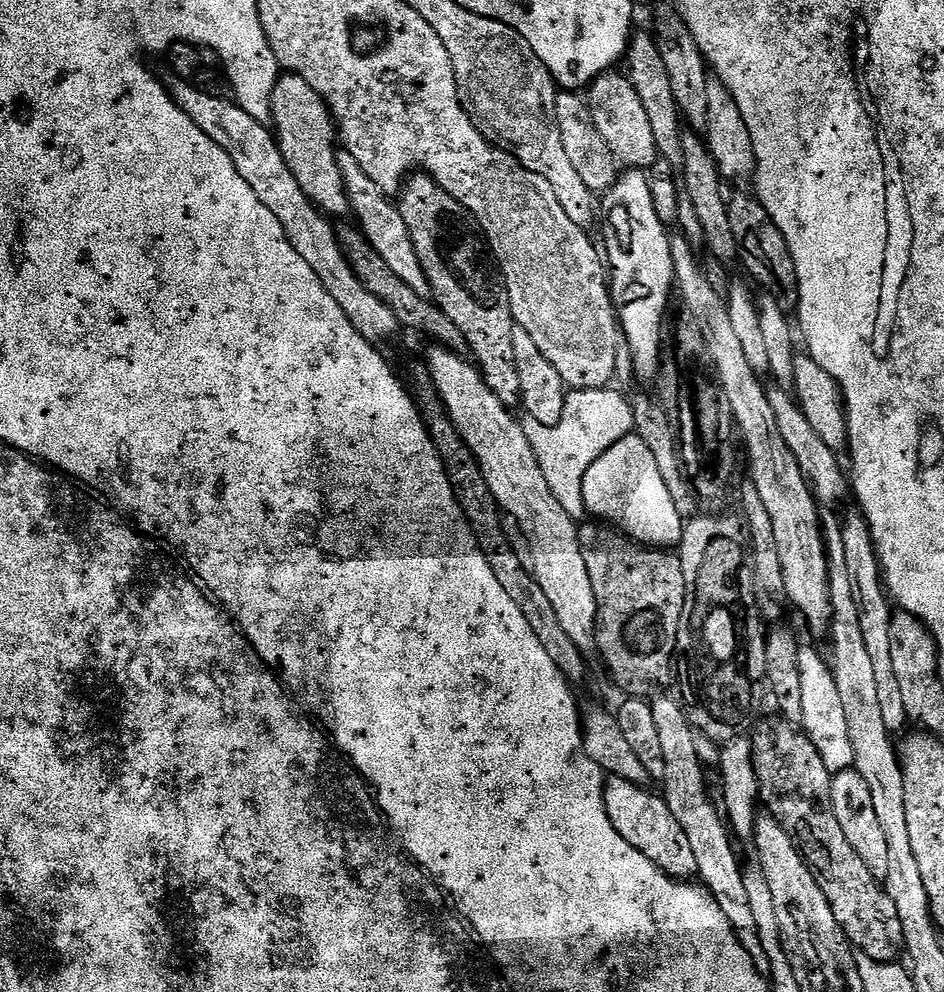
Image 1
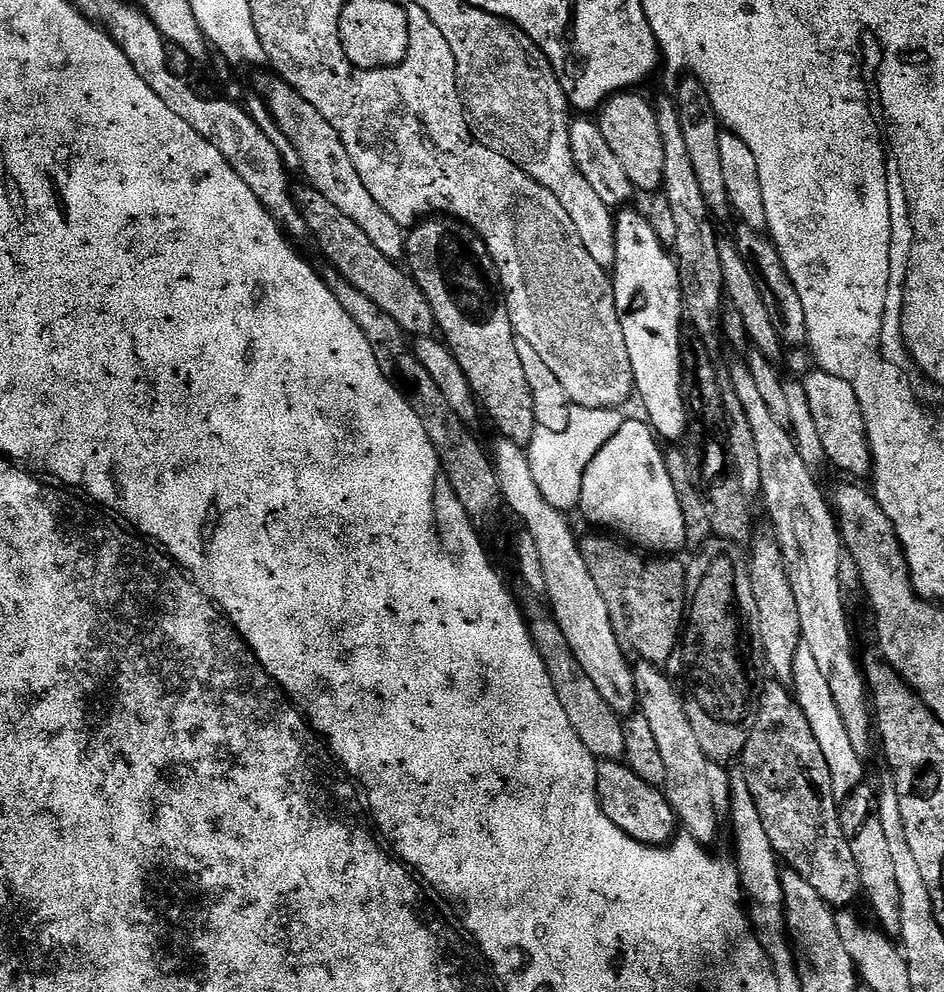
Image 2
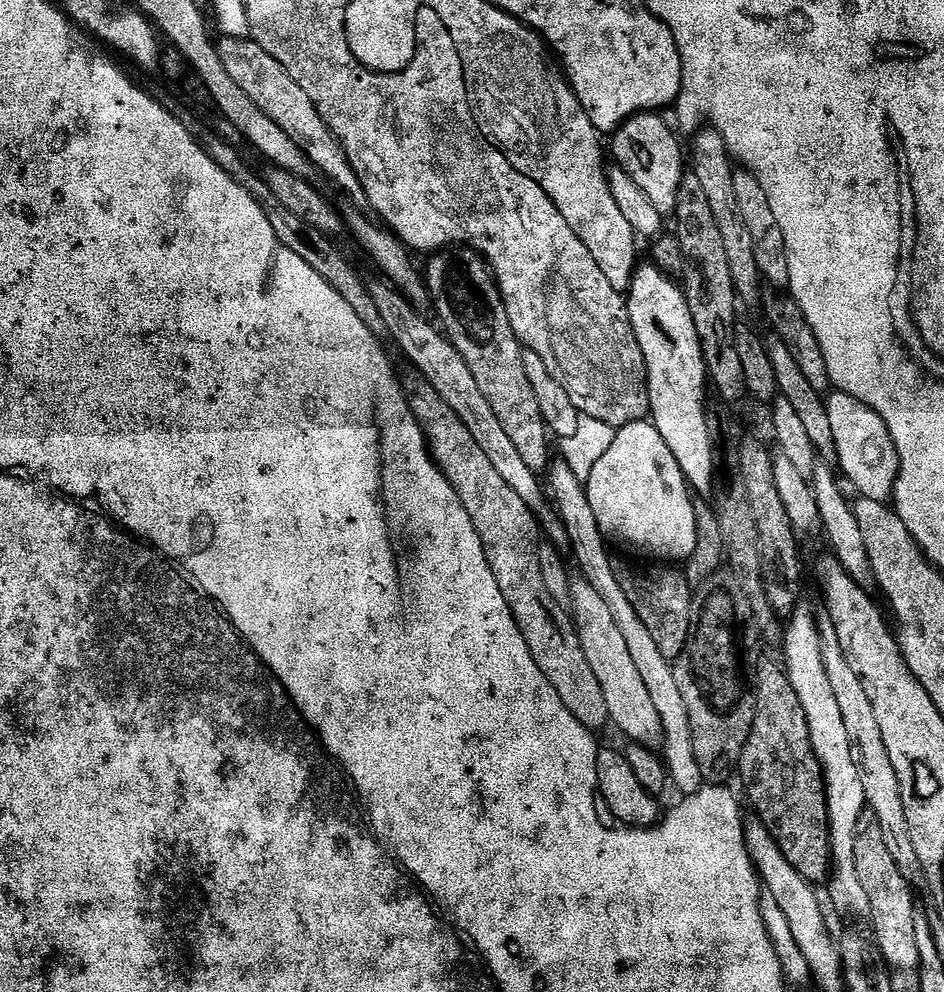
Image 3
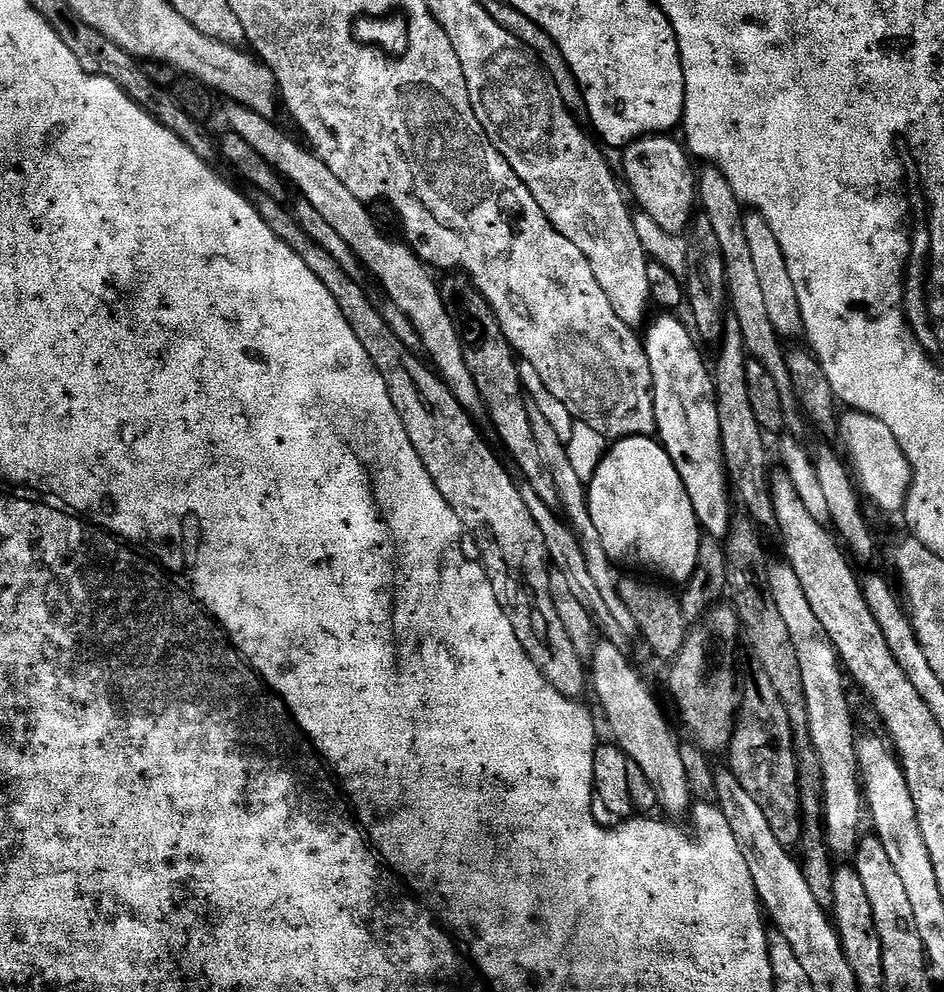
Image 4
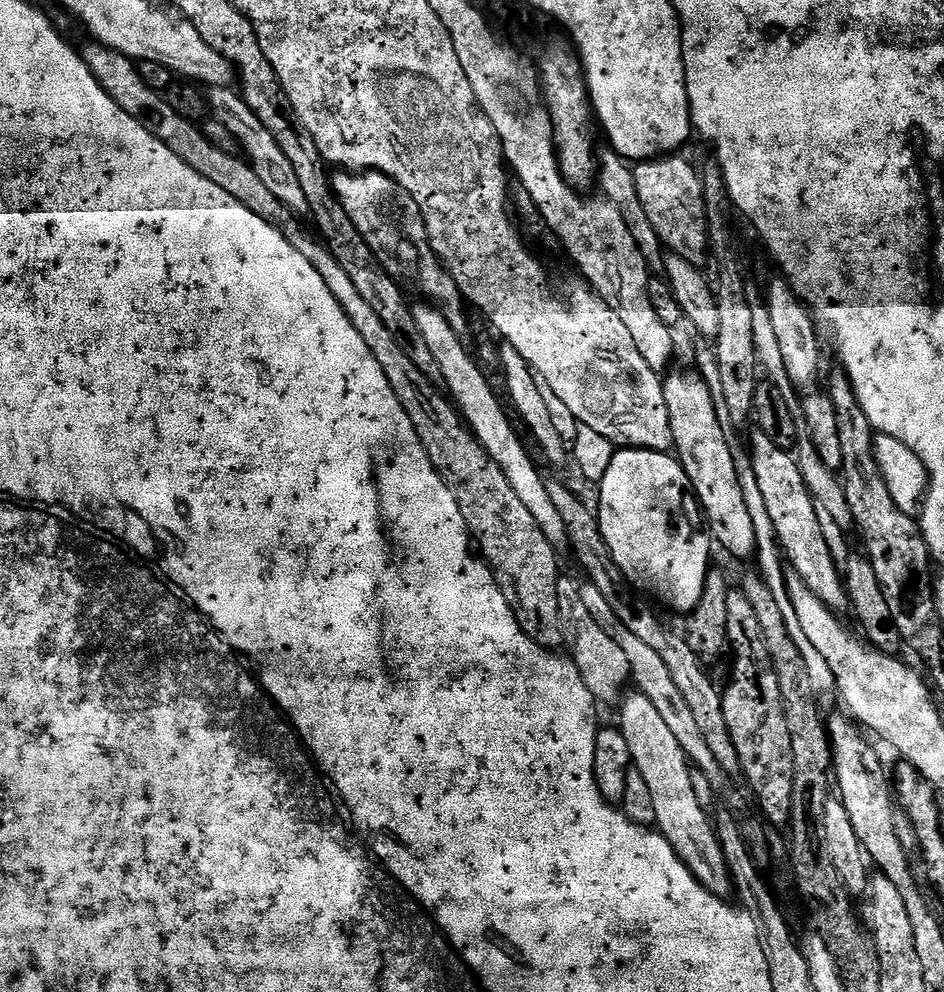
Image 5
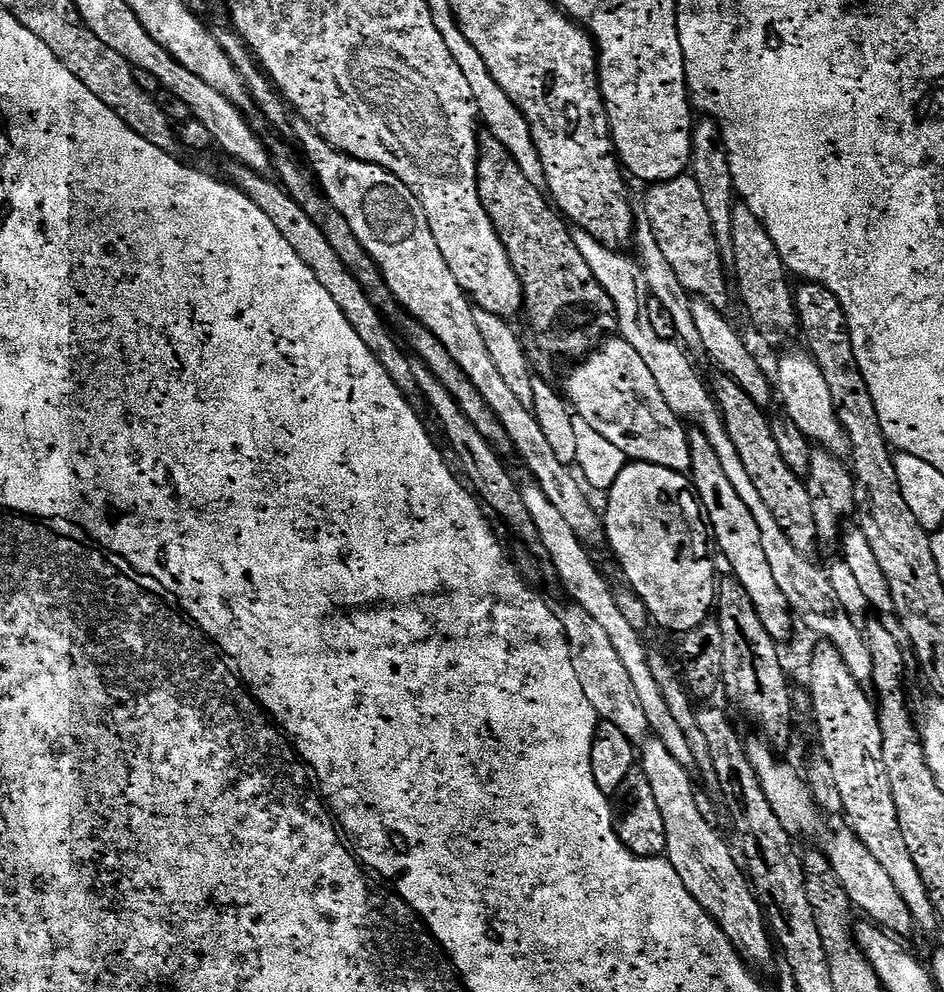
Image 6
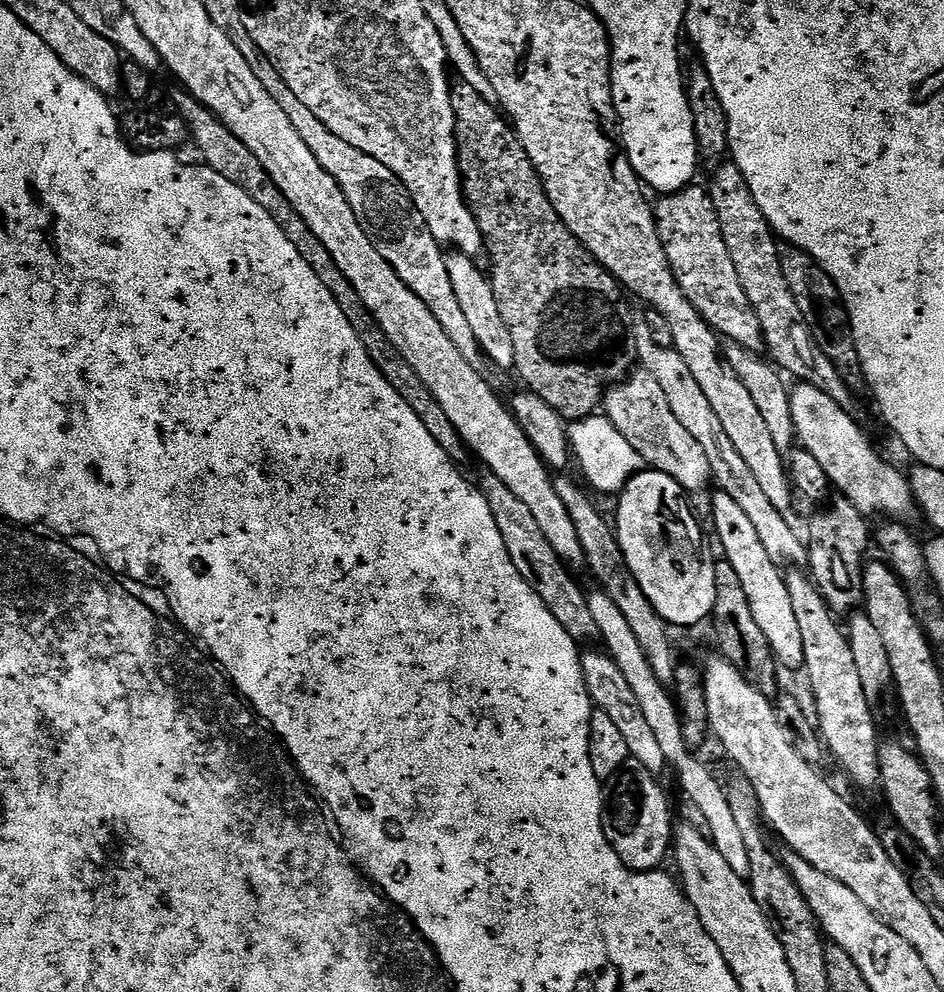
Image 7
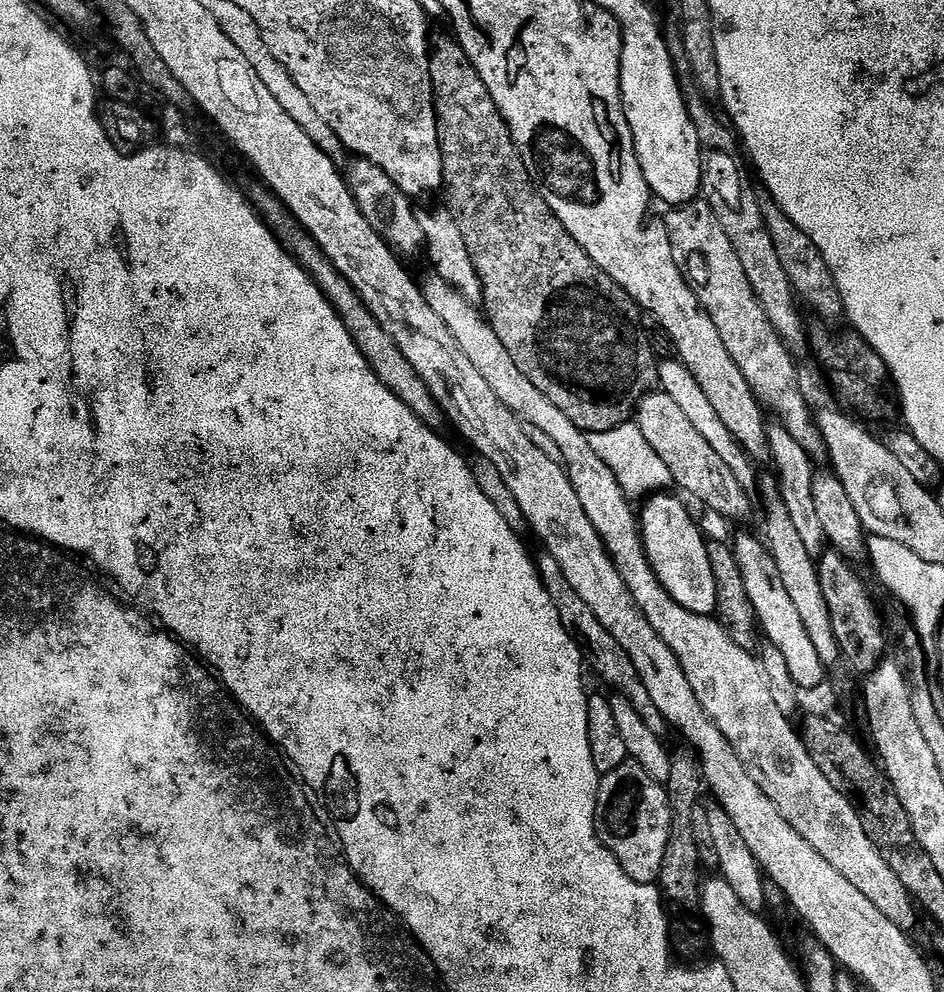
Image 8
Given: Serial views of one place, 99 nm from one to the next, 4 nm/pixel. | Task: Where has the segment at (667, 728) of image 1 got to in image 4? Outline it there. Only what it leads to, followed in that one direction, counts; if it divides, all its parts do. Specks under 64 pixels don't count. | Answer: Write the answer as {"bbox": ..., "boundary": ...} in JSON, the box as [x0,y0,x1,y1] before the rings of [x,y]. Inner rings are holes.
{"bbox":[531,411,637,634],"boundary":[[[533,411],[531,425],[534,426],[534,436],[538,438],[538,450],[542,450],[542,458],[554,478],[554,486],[558,486],[558,496],[563,515],[580,539],[582,554],[586,554],[586,567],[589,568],[590,574],[594,577],[594,582],[598,586],[598,591],[602,593],[602,599],[609,607],[610,614],[614,614],[614,622],[618,622],[618,626],[622,626],[622,630],[626,634],[635,633],[637,627],[634,622],[634,614],[630,614],[630,606],[626,606],[626,602],[622,602],[622,594],[620,593],[621,573],[616,573],[618,571],[617,565],[606,554],[606,550],[602,546],[602,538],[598,538],[594,518],[590,518],[588,484],[578,478],[577,471],[574,470],[573,463],[570,462],[568,446],[562,442],[562,438],[558,438],[554,426],[550,426],[550,422],[546,422],[546,414]]]}

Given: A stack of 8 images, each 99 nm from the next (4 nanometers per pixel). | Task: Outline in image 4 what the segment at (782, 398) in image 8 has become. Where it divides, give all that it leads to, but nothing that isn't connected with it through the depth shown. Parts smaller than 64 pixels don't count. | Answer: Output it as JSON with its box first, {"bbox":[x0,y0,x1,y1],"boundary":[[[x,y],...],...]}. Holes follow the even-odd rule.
{"bbox":[622,134,698,234],"boundary":[[[657,134],[627,145],[622,152],[623,179],[630,196],[632,191],[631,199],[640,203],[637,204],[639,211],[650,214],[650,218],[654,218],[654,222],[658,222],[662,230],[684,234],[689,231],[698,208],[698,176],[695,171],[692,173],[693,161],[685,145],[679,139],[676,141],[672,138],[668,134]]]}

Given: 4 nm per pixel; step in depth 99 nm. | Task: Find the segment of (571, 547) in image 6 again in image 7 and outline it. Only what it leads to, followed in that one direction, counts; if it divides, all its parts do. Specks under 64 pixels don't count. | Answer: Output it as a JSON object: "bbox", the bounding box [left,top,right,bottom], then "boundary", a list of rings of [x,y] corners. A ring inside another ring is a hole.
{"bbox":[588,590,750,879],"boundary":[[[594,590],[588,592],[588,601],[590,602],[590,614],[594,617],[594,624],[598,626],[599,637],[604,640],[607,653],[616,662],[618,668],[622,670],[627,679],[636,699],[642,708],[642,713],[653,729],[655,737],[661,751],[665,756],[666,762],[673,768],[676,768],[678,780],[685,794],[692,800],[695,811],[700,812],[704,818],[704,824],[712,841],[712,845],[721,854],[722,858],[729,863],[739,877],[747,879],[750,872],[750,857],[747,855],[747,849],[743,840],[743,835],[739,830],[739,825],[735,821],[734,813],[731,812],[729,800],[725,796],[723,783],[718,782],[717,778],[710,772],[709,768],[698,758],[693,749],[688,747],[687,742],[682,736],[679,707],[677,706],[673,695],[667,687],[664,687],[656,678],[647,656],[638,642],[630,624],[618,610],[612,599],[604,593],[603,590]]]}

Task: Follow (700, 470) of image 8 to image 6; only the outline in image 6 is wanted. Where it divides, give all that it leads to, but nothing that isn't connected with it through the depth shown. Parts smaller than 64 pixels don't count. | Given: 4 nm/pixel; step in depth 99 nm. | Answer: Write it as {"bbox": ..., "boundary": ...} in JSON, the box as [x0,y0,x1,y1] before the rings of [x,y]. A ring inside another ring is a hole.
{"bbox":[566,338,691,473],"boundary":[[[622,338],[605,339],[595,352],[577,364],[580,365],[568,376],[566,391],[575,415],[590,422],[602,438],[614,442],[629,461],[691,473],[689,429],[685,421],[666,406],[666,398],[662,398],[654,374],[650,374],[646,362],[642,362],[630,342]]]}

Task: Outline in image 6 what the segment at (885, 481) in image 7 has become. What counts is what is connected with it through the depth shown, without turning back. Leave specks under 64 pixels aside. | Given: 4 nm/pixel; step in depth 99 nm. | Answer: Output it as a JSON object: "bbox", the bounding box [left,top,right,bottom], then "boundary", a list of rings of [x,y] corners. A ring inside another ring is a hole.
{"bbox":[774,350,849,458],"boundary":[[[804,350],[786,353],[776,368],[776,376],[774,372],[774,388],[778,400],[784,403],[783,411],[794,418],[798,430],[802,430],[802,434],[806,434],[813,445],[841,458],[849,455],[848,436],[840,424],[834,398],[830,398],[830,386],[826,386],[826,377],[811,354]]]}

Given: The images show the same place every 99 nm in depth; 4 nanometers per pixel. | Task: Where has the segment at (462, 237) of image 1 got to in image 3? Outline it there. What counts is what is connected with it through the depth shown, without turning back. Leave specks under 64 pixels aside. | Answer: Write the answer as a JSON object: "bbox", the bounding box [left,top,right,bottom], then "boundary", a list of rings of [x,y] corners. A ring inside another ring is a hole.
{"bbox":[426,246,550,474],"boundary":[[[453,246],[441,250],[431,257],[426,268],[426,283],[431,307],[436,307],[435,319],[448,340],[456,347],[458,354],[466,358],[466,366],[470,366],[470,374],[474,374],[474,382],[478,382],[478,390],[482,390],[482,398],[490,402],[498,422],[502,422],[502,430],[506,430],[510,443],[518,450],[518,455],[530,470],[540,474],[549,467],[548,436],[550,428],[538,406],[538,398],[534,394],[534,386],[530,386],[530,378],[526,378],[524,365],[525,349],[514,334],[514,326],[510,326],[510,318],[506,314],[504,300],[496,286],[495,279],[480,253],[472,248]]]}

